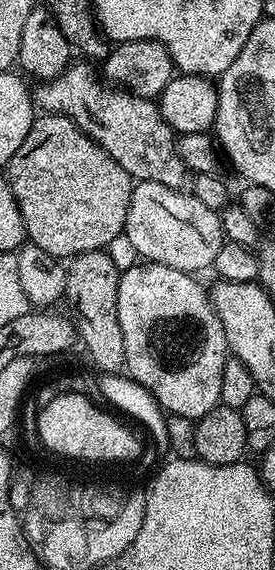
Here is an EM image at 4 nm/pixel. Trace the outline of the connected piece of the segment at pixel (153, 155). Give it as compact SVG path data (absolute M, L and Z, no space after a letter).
M83 61L69 65L57 80L44 82L36 88L36 104L48 114L67 117L74 122L91 141L113 155L132 180L186 190L191 183L191 174L176 150L176 134L160 115L158 104L126 90L104 89L104 82L92 69Z

